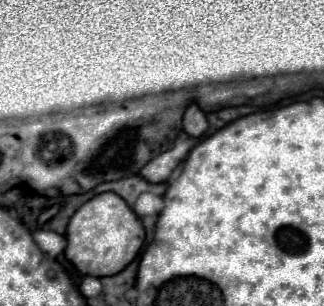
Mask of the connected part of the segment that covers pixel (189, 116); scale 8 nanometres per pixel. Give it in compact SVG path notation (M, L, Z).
M190 104L184 112L184 132L192 138L200 138L206 130L208 130L208 122L204 112L196 104Z

